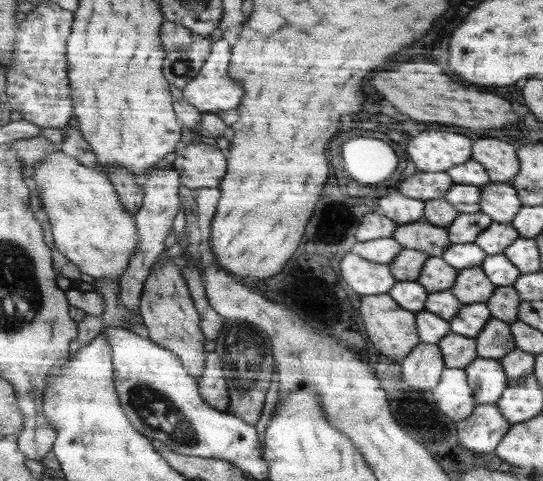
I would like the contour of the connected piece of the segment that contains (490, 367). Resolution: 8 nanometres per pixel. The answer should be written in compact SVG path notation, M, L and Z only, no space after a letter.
M477 357L465 368L467 378L471 378L471 391L479 398L479 405L497 403L507 390L505 368L497 359Z

